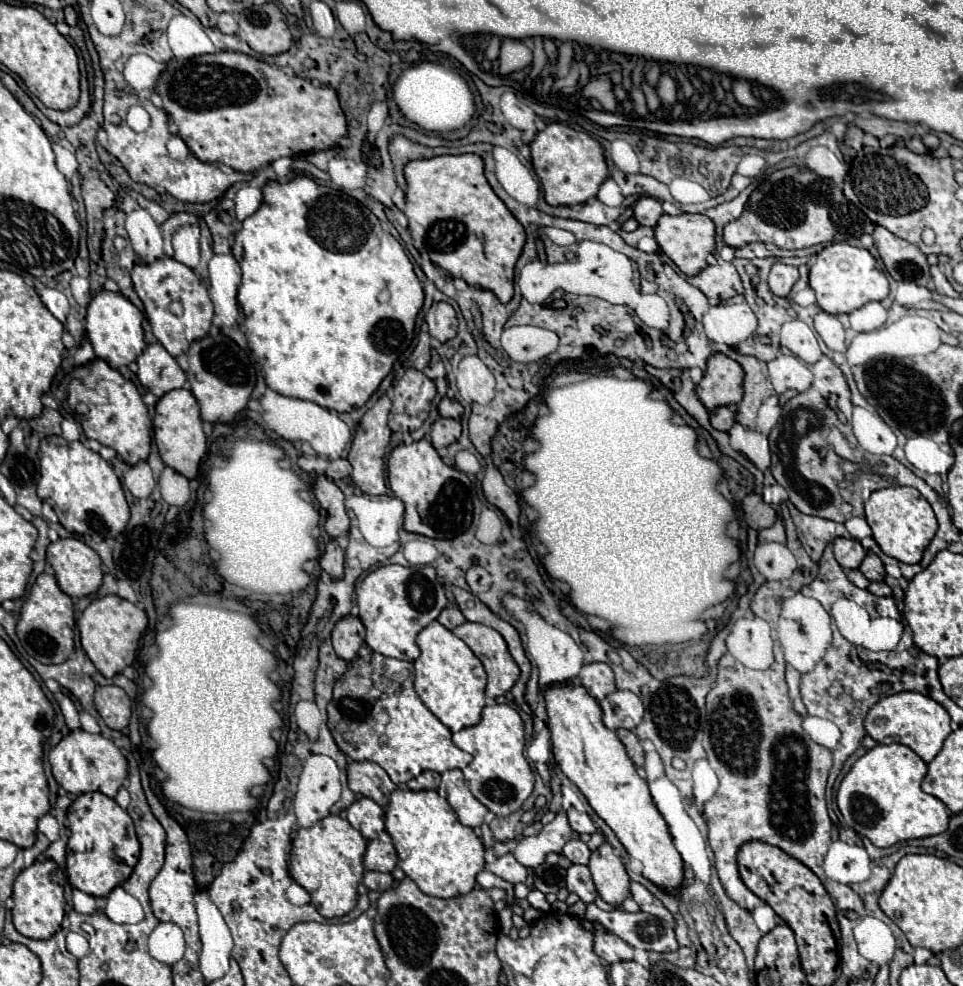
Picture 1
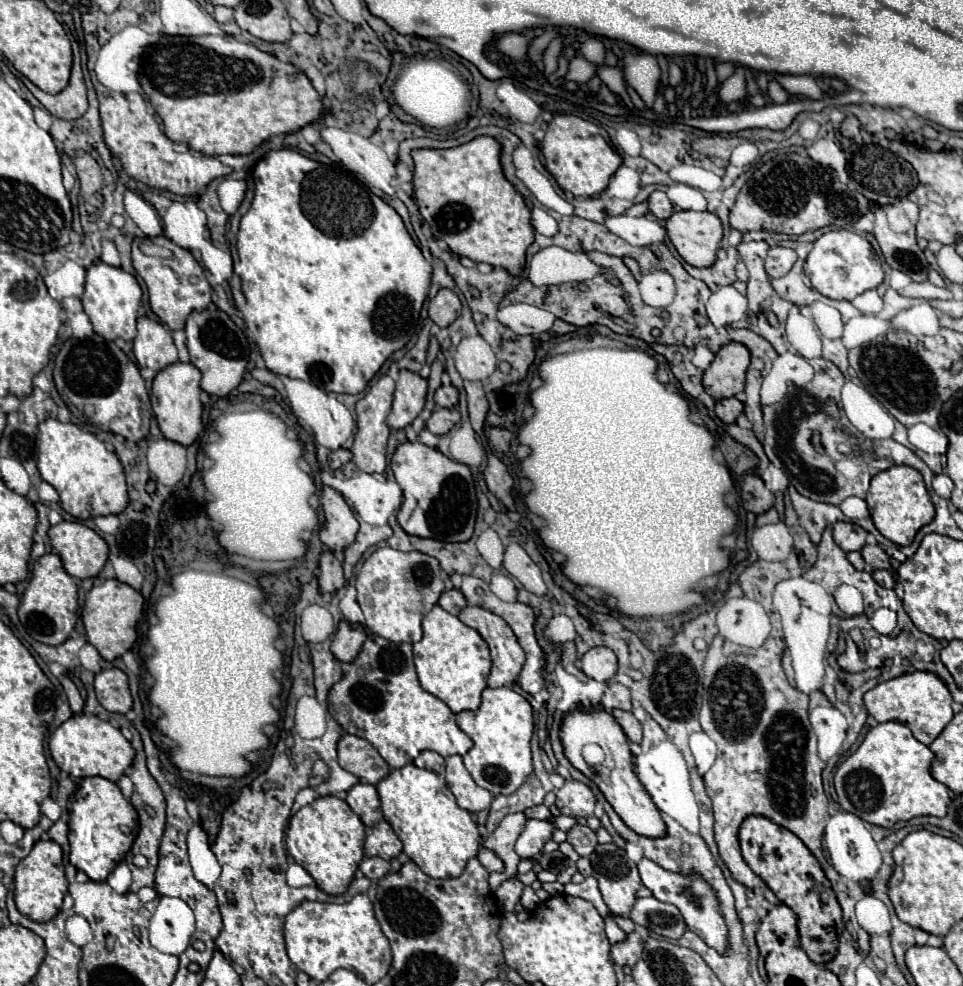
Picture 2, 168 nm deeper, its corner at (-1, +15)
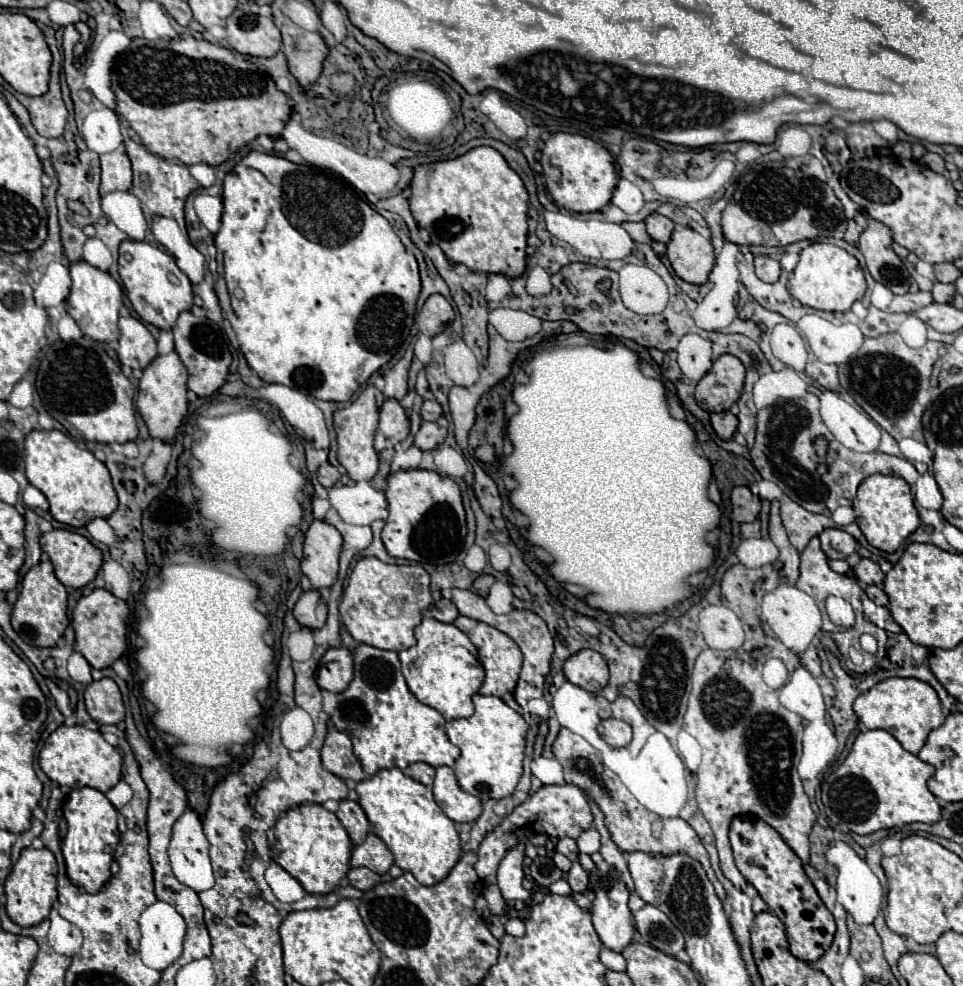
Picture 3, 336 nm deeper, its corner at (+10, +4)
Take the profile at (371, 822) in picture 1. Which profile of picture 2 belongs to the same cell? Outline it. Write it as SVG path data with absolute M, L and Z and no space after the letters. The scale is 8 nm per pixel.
M356 784L354 788L350 788L346 802L366 826L374 826L376 822L382 820L380 798L372 784Z

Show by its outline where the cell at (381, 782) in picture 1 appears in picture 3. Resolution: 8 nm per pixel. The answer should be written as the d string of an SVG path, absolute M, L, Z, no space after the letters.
M329 729L329 735L321 749L321 761L329 773L333 773L345 781L351 779L351 781L359 783L359 781L367 779L367 775L361 767L361 761L353 753L351 739L337 729Z

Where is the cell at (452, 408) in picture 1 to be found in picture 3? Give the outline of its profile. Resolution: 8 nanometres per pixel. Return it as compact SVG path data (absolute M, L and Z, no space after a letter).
M435 399L423 403L423 407L421 407L423 421L437 421L441 415L443 415L443 409L441 409L441 405Z

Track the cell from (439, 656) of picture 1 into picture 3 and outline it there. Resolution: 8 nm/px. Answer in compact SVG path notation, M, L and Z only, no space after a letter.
M425 617L415 627L415 639L417 643L411 649L399 653L403 675L411 693L421 703L437 709L445 717L445 721L471 717L473 715L471 697L479 691L485 675L483 665L477 659L475 645L455 625L437 623L437 619L433 617Z

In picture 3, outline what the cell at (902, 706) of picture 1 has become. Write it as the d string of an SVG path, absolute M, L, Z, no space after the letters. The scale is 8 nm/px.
M901 677L885 679L875 687L871 687L869 691L861 693L853 703L853 711L867 729L889 731L903 745L903 749L907 749L913 755L921 751L921 747L927 741L927 735L933 729L941 727L945 721L941 701L933 691L933 687L919 679L901 679Z

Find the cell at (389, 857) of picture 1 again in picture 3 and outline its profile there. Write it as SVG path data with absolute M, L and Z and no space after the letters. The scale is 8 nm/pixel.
M369 833L367 839L353 849L351 867L369 867L371 871L383 875L389 871L391 865L393 865L393 853L375 833Z

